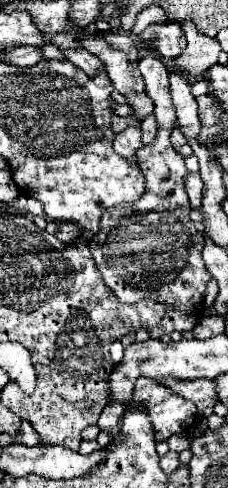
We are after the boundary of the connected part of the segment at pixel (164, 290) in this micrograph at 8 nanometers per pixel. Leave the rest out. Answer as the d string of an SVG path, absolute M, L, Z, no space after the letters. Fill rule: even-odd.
M148 52L138 62L138 66L140 66L140 72L146 82L146 94L154 102L154 116L158 120L156 140L152 144L140 148L136 154L140 160L142 174L146 178L146 190L144 190L142 198L132 202L130 206L116 206L116 208L106 210L106 214L100 220L100 232L90 242L90 250L96 260L98 270L102 272L106 286L116 294L118 300L138 302L138 298L150 298L150 300L164 304L166 316L162 318L160 326L156 330L148 330L152 338L162 338L164 334L172 334L174 330L186 332L196 326L198 316L200 318L204 316L204 290L206 290L206 284L212 280L212 276L202 262L202 242L204 242L202 234L194 228L194 222L190 220L190 202L188 202L188 194L186 194L186 186L184 186L188 168L184 164L184 156L178 154L174 150L174 146L170 144L170 128L174 130L174 126L176 126L176 114L174 114L170 88L168 88L170 86L168 84L168 68L154 52ZM124 238L146 238L146 240L144 240L142 248L138 244L136 252L132 254L132 252L124 252Z

